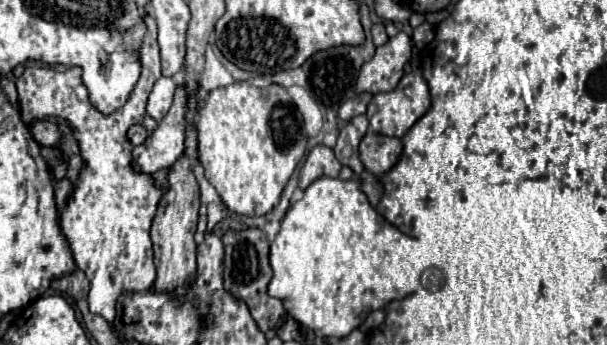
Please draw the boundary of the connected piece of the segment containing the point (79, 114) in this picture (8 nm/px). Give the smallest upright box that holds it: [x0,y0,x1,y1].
[16,16,162,324]

